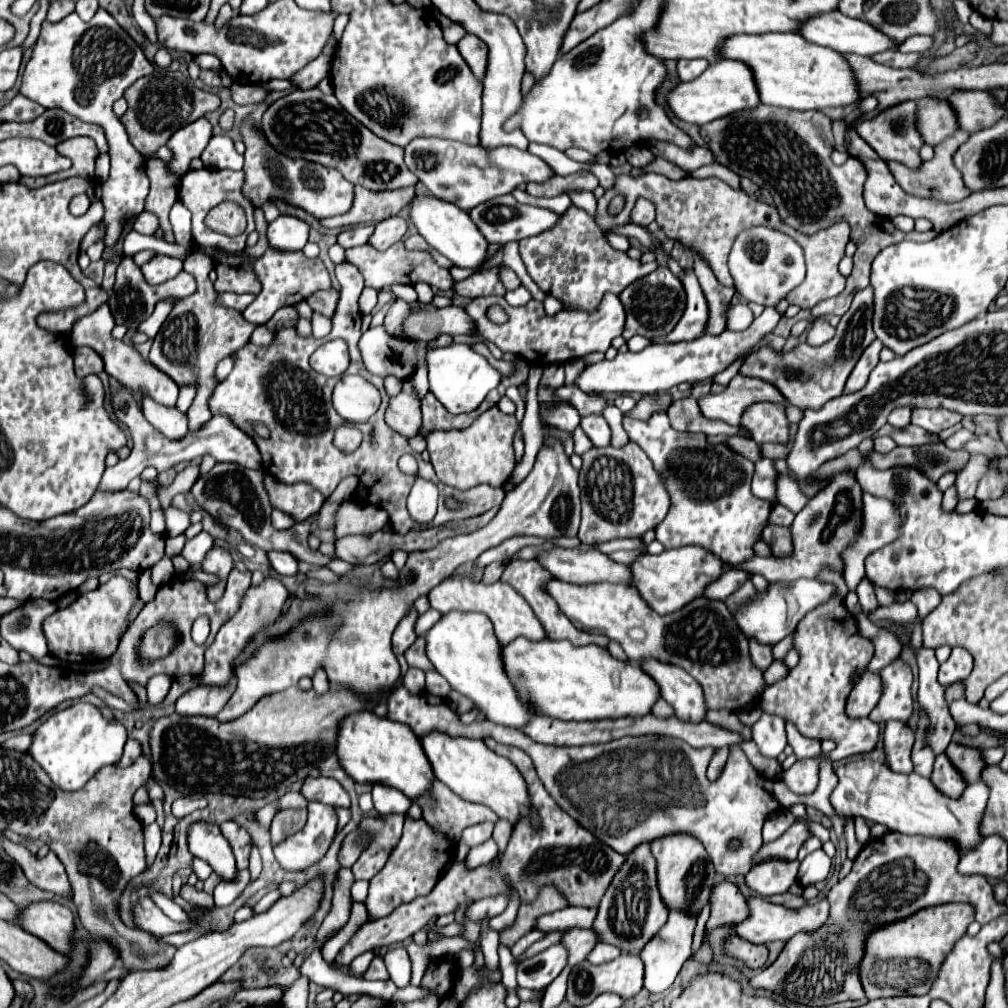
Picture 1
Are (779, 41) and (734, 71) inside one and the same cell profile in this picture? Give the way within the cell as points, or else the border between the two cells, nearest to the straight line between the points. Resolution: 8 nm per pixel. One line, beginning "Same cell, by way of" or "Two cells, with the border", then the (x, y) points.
Two cells, with the border (721, 59), (737, 60), (750, 67), (754, 75), (754, 82), (757, 84), (761, 103)

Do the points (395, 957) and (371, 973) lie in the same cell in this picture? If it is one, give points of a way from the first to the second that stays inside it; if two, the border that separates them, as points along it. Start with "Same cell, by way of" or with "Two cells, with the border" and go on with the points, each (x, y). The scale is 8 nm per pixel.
Two cells, with the border (381, 955), (381, 957), (384, 959), (386, 968), (388, 969), (390, 975), (389, 981)

